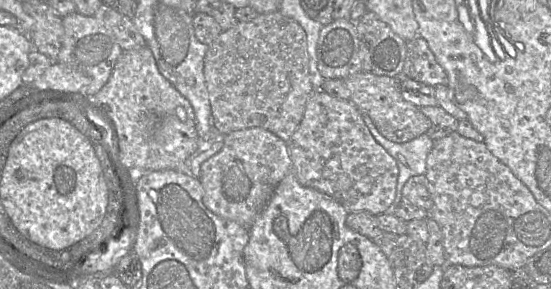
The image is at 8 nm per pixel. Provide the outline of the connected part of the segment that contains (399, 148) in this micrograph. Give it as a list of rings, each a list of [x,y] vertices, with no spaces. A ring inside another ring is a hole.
[[[362,113],[362,119],[375,141],[395,159],[398,165],[399,175],[393,204],[401,203],[402,189],[407,180],[426,173],[426,159],[434,141],[425,133],[408,142],[395,143],[381,135],[367,114]]]

